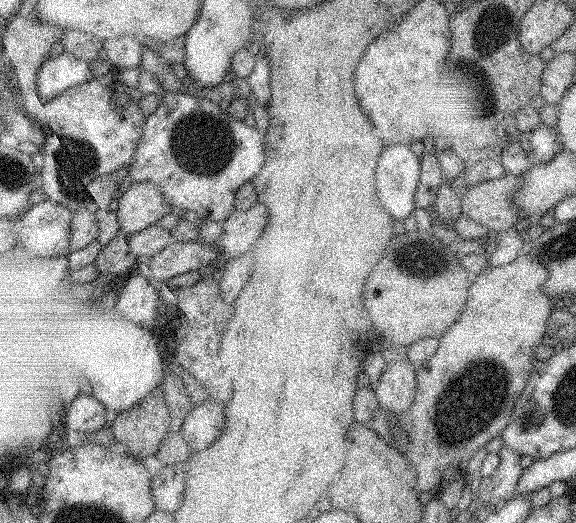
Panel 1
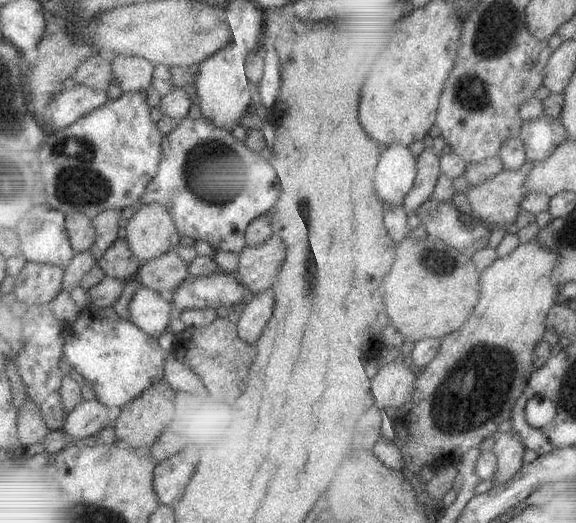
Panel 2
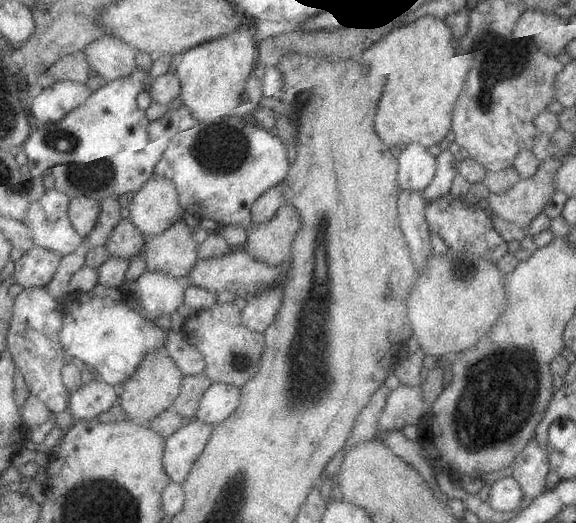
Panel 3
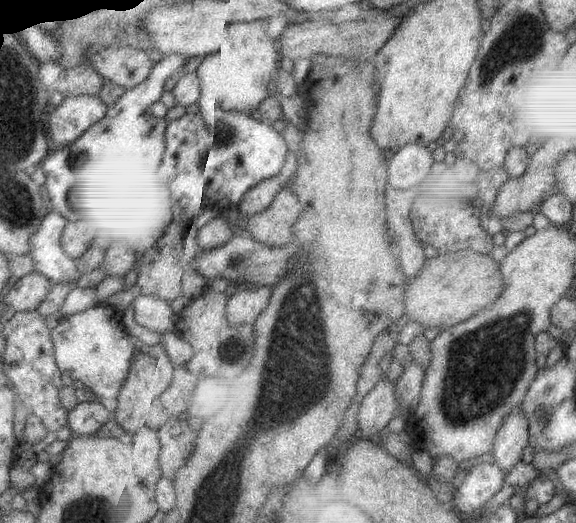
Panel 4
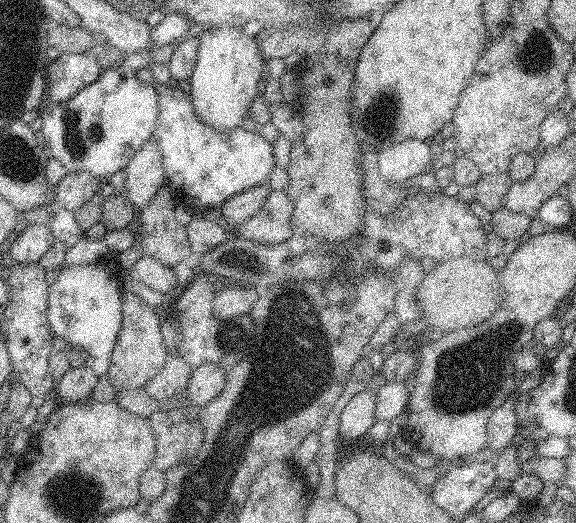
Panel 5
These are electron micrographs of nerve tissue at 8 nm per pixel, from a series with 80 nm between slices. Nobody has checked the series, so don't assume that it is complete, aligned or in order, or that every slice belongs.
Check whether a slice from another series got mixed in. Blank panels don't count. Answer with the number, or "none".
none

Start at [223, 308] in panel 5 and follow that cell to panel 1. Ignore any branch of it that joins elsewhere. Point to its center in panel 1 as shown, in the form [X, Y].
[236, 273]

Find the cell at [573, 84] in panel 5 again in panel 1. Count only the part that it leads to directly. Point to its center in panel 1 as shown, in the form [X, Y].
[556, 79]

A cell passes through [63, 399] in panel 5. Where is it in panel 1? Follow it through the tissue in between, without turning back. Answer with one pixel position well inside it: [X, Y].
[88, 415]

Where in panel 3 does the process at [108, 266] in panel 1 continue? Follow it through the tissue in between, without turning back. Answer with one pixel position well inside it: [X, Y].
[127, 241]

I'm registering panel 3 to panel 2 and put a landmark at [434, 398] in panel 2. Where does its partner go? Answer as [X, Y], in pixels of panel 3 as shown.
[452, 416]

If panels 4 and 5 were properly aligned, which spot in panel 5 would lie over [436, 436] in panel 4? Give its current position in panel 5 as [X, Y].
[422, 435]

